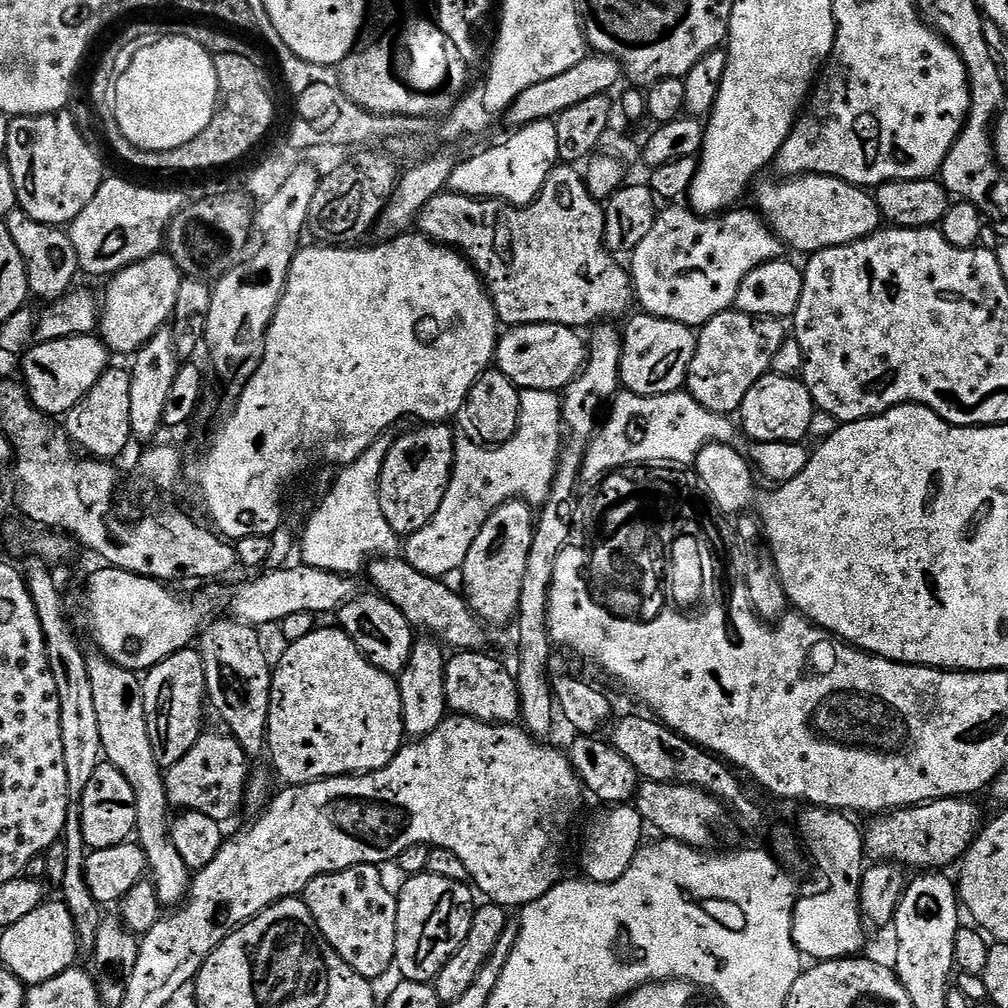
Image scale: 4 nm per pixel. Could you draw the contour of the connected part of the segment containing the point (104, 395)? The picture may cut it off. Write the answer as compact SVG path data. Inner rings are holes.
M109 366L101 377L94 383L93 388L85 397L81 398L66 415L66 427L68 439L72 441L77 449L85 448L89 457L105 462L115 461L115 456L120 456L127 450L128 444L133 443L132 431L130 430L130 378L125 369Z

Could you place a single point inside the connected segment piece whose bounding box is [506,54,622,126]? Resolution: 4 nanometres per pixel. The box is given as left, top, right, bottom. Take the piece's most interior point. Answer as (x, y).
(595, 76)

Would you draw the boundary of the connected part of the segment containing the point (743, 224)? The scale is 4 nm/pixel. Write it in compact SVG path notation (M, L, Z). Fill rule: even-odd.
M664 206L659 209L654 226L650 229L650 234L646 234L646 238L642 238L642 242L638 242L636 251L631 253L630 275L632 278L632 286L634 289L634 300L637 305L641 304L643 311L650 316L657 316L663 320L673 320L679 324L687 324L689 326L703 326L709 320L714 319L720 312L729 311L735 305L736 295L740 289L741 282L746 278L746 274L750 274L758 266L768 263L769 260L778 260L782 256L782 245L780 239L776 237L775 232L764 223L763 219L755 211L752 212L736 212L740 210L729 210L723 214L717 214L711 218L706 216L697 216L691 207L676 208L680 206Z

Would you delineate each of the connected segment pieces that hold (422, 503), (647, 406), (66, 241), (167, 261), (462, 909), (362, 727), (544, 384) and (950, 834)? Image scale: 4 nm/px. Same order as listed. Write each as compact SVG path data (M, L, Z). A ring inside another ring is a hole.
M428 422L416 427L420 428L404 432L397 440L391 441L377 482L382 514L400 538L413 536L430 522L430 518L434 518L434 514L438 514L438 506L442 506L442 498L452 480L456 453L456 440L447 423Z
M620 390L617 391L607 416L584 452L582 480L585 485L599 485L614 469L631 464L667 462L677 466L692 466L707 444L731 445L736 432L738 436L737 425L732 425L733 421L729 417L706 410L704 406L694 402L687 390L657 396L639 396ZM704 420L708 420L708 429L704 429Z
M15 211L6 218L10 238L14 238L14 246L18 246L18 254L22 254L26 274L28 275L28 290L33 297L43 302L57 300L65 296L73 287L72 279L78 276L78 265L74 246L67 231L54 224L43 224L30 218L25 212Z
M157 254L137 264L120 269L107 281L108 289L102 292L102 303L98 308L98 336L109 353L128 352L135 354L155 332L161 331L169 323L174 301L178 298L178 286L182 273L176 269L176 263L166 254Z
M431 874L410 876L403 881L396 896L398 922L396 923L395 967L405 980L419 984L435 981L446 962L466 942L474 911L473 889L467 883L459 884L450 878Z
M339 626L333 628L317 627L316 631L306 634L306 638L298 638L298 642L288 644L285 647L284 657L275 661L272 674L272 693L270 694L270 710L268 711L268 739L266 752L272 755L272 764L276 767L278 775L284 779L288 786L313 784L316 780L322 780L330 776L354 776L374 770L382 770L400 751L406 740L404 723L402 722L402 698L400 697L400 685L395 675L378 670L369 662L367 656L354 646L354 642L346 635L344 629Z
M521 324L507 329L508 332L499 337L496 341L495 367L500 373L515 384L520 390L546 390L547 392L559 393L567 388L569 382L584 369L584 362L588 356L586 340L575 328L567 328L561 324Z
M968 798L930 800L927 804L915 804L913 808L897 808L877 815L863 829L864 851L873 861L891 862L911 870L944 870L947 864L955 865L979 836L982 827L980 808Z

